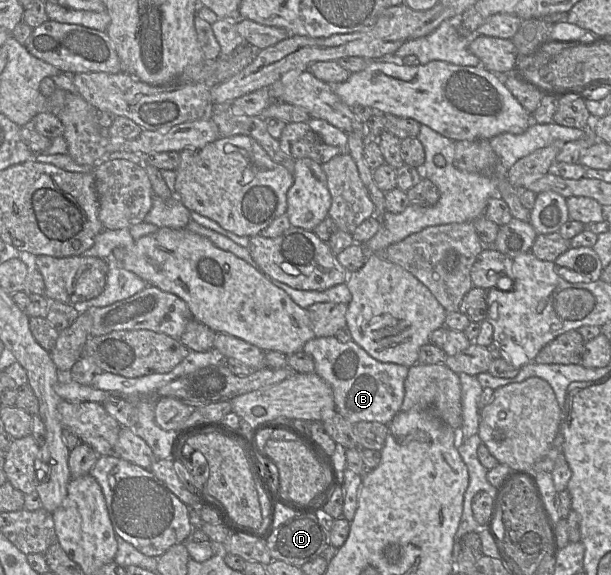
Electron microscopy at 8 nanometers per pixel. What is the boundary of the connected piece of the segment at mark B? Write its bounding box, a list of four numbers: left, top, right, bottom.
[301,336,409,424]

